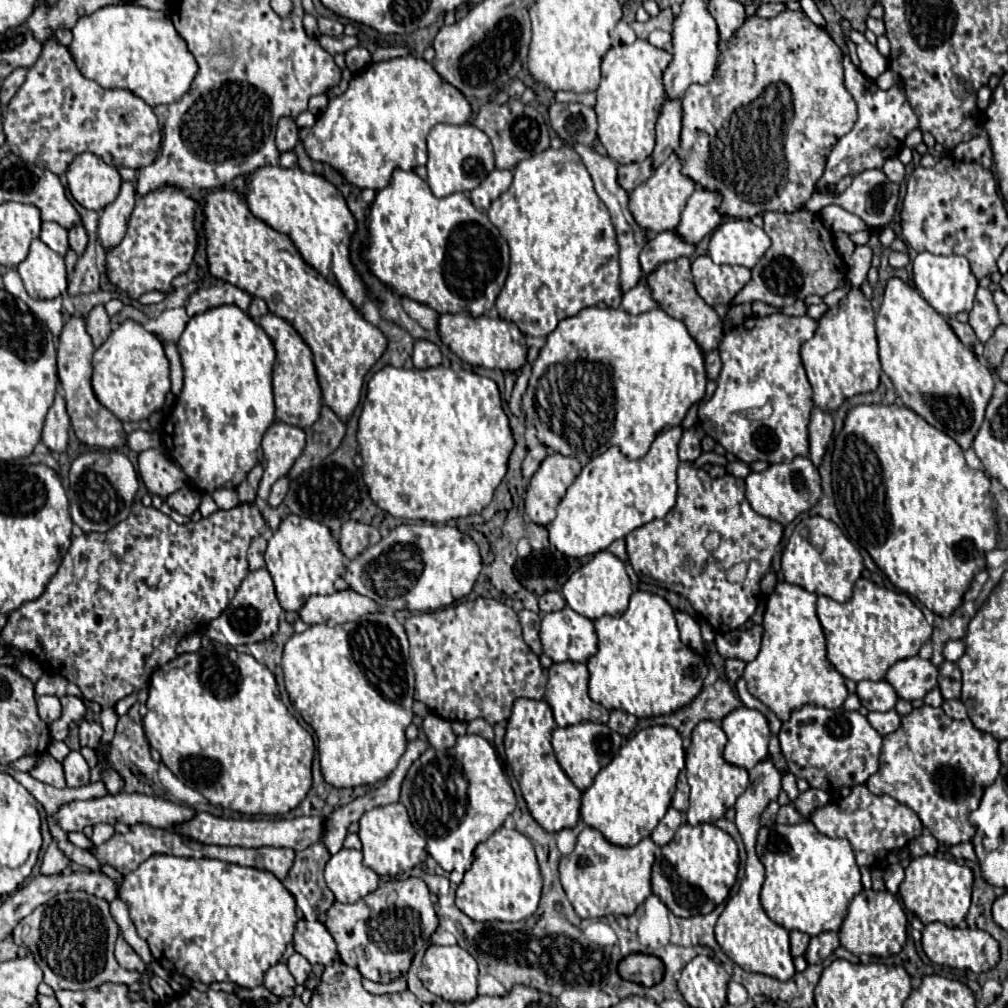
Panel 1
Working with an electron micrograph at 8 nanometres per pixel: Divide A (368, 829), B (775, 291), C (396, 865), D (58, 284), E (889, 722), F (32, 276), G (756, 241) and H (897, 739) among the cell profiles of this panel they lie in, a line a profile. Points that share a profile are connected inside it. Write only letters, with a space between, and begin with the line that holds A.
A C
B
D F
E
G
H

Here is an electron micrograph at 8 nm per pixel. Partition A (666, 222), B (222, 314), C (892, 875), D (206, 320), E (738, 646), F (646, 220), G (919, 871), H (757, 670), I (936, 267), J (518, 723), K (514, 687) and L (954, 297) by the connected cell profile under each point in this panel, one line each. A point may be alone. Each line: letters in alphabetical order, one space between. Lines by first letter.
A F
B D
C
E
G
H
I L
J
K

